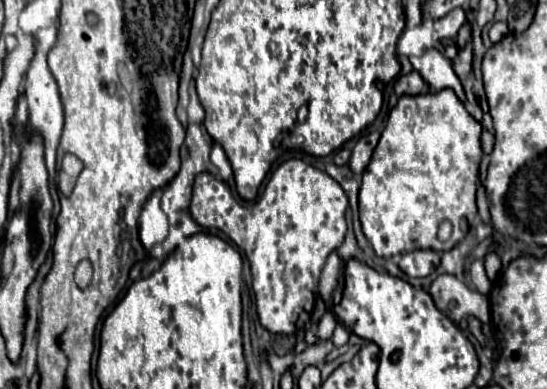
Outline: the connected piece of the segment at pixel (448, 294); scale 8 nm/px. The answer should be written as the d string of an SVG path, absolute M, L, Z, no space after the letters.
M453 274L437 276L429 286L429 294L433 302L437 302L437 308L443 314L449 314L453 322L459 322L461 318L467 318L467 316L475 316L483 324L488 324L491 320L487 296L469 288Z

